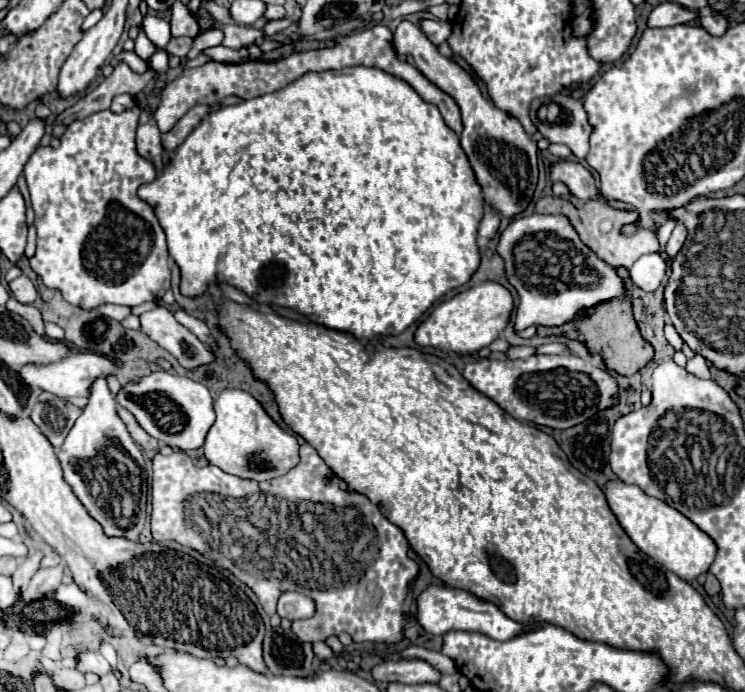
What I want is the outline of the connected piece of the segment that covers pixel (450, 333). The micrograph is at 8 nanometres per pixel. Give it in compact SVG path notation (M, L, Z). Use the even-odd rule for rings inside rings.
M485 281L477 287L461 291L455 297L439 303L431 311L431 315L419 325L415 333L415 341L421 347L437 347L461 355L475 353L483 347L489 347L499 337L499 333L509 323L511 313L513 313L511 293L495 281Z

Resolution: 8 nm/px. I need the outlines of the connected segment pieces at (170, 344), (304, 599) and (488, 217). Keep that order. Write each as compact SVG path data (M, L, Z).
M157 305L155 309L139 315L139 323L141 331L163 349L167 349L183 367L193 369L197 365L213 361L209 347L201 343L189 329L177 323L167 307Z
M287 591L279 597L279 605L277 605L279 617L285 617L289 621L299 621L311 617L313 611L315 611L315 603L307 595Z
M487 207L479 225L479 235L485 239L495 239L497 233L499 233L499 215Z

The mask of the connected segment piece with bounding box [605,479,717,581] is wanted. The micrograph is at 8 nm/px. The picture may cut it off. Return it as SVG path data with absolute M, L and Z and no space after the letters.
M609 481L605 487L605 497L619 519L625 533L633 539L633 543L653 557L657 563L661 563L665 569L673 571L683 581L693 581L701 573L707 573L711 563L717 555L715 541L703 533L693 521L689 521L683 513L669 507L665 501L645 495L637 485L627 485L623 481Z

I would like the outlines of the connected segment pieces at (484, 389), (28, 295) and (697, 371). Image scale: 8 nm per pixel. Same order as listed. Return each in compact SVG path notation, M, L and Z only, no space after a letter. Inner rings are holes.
M537 353L527 359L479 359L465 365L463 377L515 419L551 429L575 427L597 411L605 411L619 403L615 377L577 355Z
M19 275L15 281L11 281L9 289L11 289L13 297L21 303L33 303L37 299L37 289L27 275Z
M695 355L691 361L687 361L687 371L693 373L693 375L697 375L699 379L711 379L707 361L701 355Z

